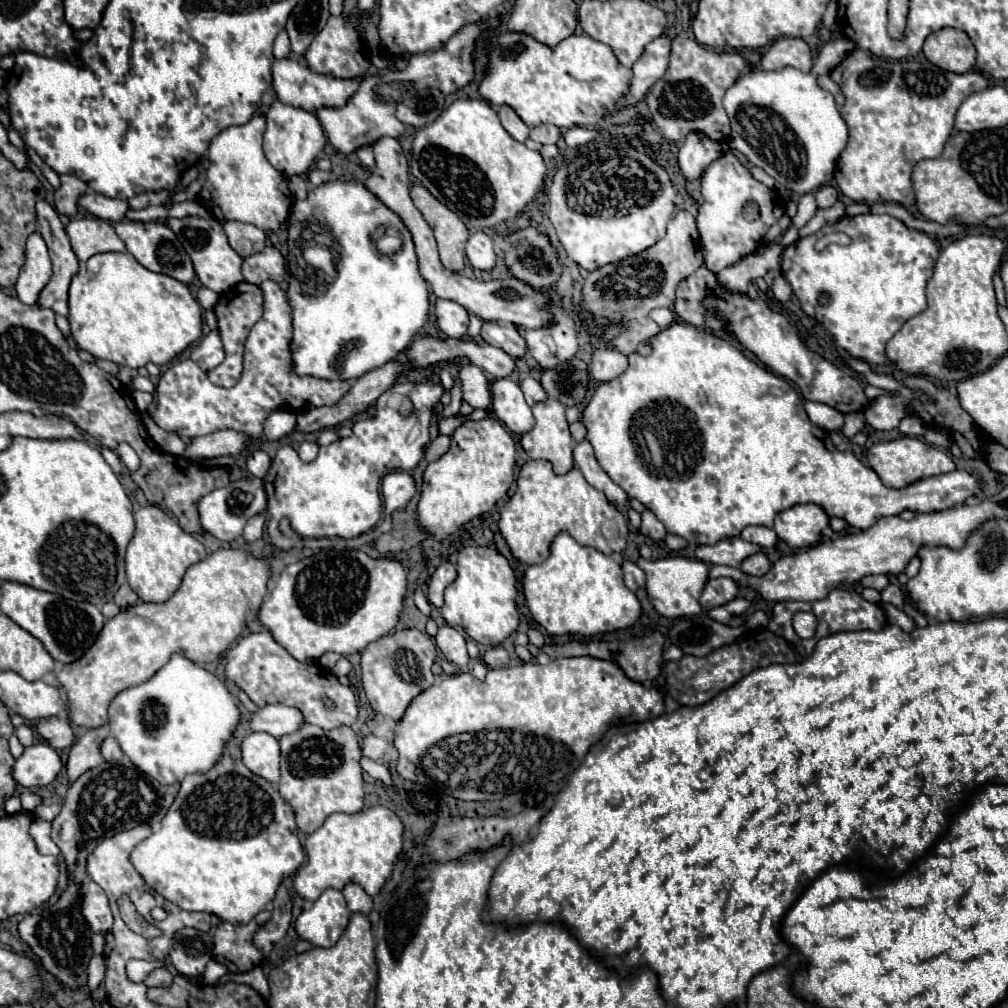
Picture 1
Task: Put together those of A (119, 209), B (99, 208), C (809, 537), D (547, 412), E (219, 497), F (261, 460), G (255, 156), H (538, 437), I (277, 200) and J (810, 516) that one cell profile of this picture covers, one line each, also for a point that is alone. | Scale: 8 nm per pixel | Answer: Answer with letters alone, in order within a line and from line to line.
A B
C J
D H
E
F
G I

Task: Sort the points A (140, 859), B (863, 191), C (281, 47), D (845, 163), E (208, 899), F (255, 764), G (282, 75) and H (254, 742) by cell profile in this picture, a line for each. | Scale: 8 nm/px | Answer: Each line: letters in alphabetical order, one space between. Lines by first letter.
A E
B D
C
F H
G

